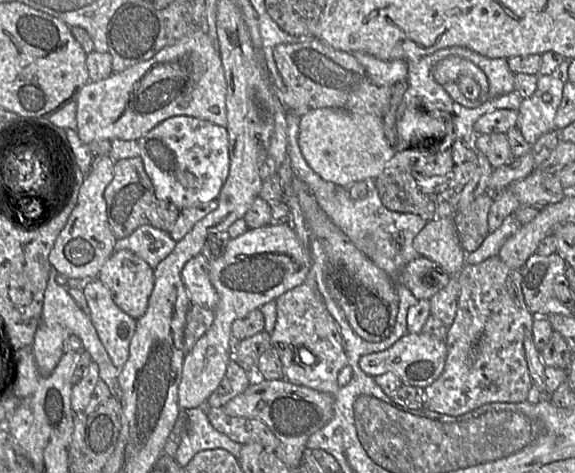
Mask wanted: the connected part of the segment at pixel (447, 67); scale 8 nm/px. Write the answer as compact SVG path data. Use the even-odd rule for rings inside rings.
M448 56L433 67L433 78L439 85L455 83L462 75L472 77L480 86L479 101L487 100L488 79L485 73L468 59Z

